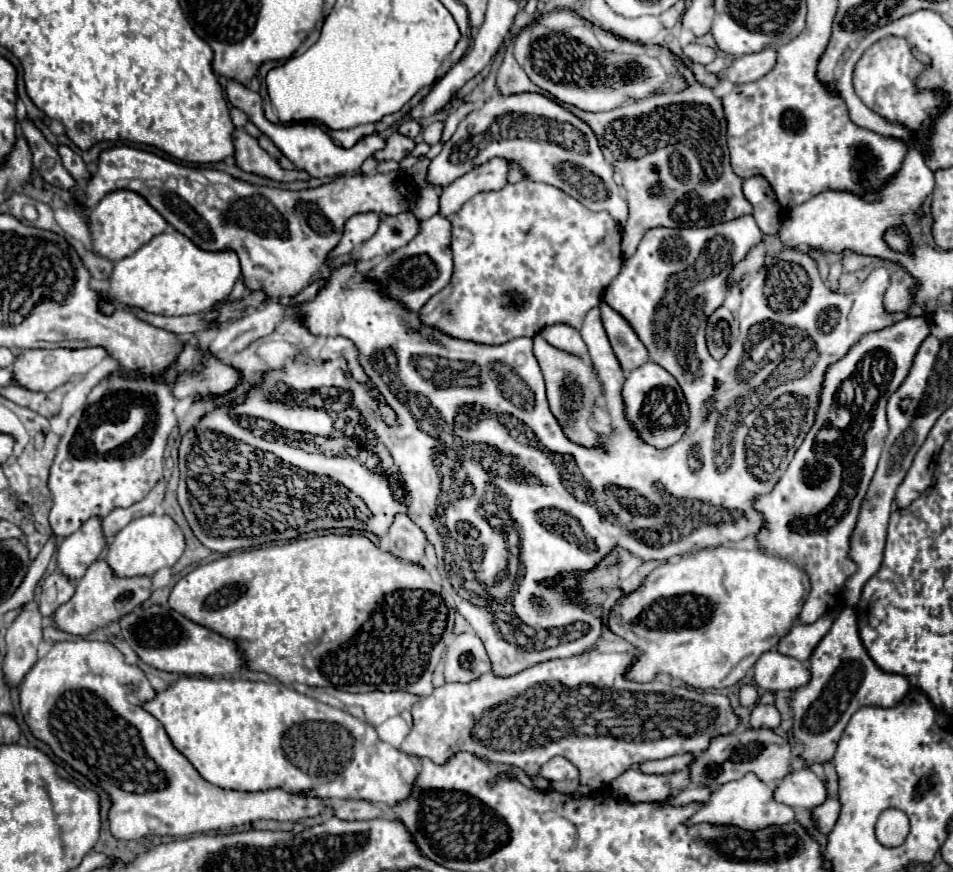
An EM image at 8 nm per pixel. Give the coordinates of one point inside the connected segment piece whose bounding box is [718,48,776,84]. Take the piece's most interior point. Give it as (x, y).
(748, 68)

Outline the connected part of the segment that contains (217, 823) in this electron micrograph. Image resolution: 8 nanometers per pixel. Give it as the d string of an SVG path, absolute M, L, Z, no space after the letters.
M74 640L54 644L52 650L32 666L20 686L20 710L24 712L24 720L34 738L48 744L56 758L86 776L94 786L102 788L110 796L112 806L108 812L108 820L114 838L140 840L152 834L188 836L210 830L228 830L262 818L298 822L302 818L334 812L334 808L318 796L290 794L282 788L270 788L262 792L238 792L224 790L206 782L196 772L196 768L172 746L162 724L144 708L128 700L150 700L152 696L154 688L148 684L144 672L138 666L126 664L122 652L116 646L98 640Z

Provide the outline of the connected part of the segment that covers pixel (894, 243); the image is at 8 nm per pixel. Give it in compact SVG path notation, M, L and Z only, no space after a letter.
M890 230L886 234L886 242L894 248L894 250L906 250L908 248L908 240L900 230Z

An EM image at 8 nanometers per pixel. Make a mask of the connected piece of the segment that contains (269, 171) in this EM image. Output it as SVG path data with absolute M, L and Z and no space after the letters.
M242 128L234 132L234 148L236 148L236 164L244 172L252 172L278 182L310 180L310 176L304 170L284 170L278 164L278 160L274 160L266 150L262 150L258 140L252 138Z

